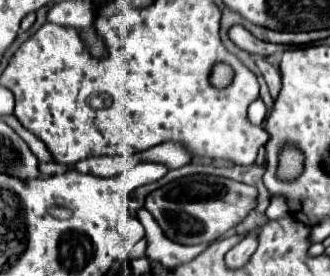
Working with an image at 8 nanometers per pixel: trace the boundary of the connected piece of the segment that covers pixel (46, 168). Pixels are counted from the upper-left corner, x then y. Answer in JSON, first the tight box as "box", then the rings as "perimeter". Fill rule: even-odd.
{"box":[40,162,70,176],"perimeter":[[[40,162],[40,172],[42,174],[46,174],[46,176],[52,176],[52,174],[62,174],[62,172],[66,172],[66,170],[70,170],[68,166],[64,166],[64,164],[56,164],[56,162]]]}

